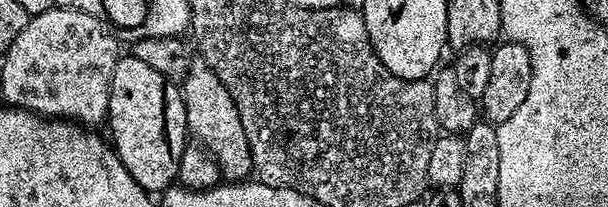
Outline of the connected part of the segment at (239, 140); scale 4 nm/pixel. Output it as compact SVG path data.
M195 58L187 67L187 76L181 82L181 91L187 115L188 133L215 159L220 177L224 181L246 181L253 172L249 138L245 138L245 126L241 126L237 106L229 90L225 90L221 78L217 78L215 71L202 58Z

